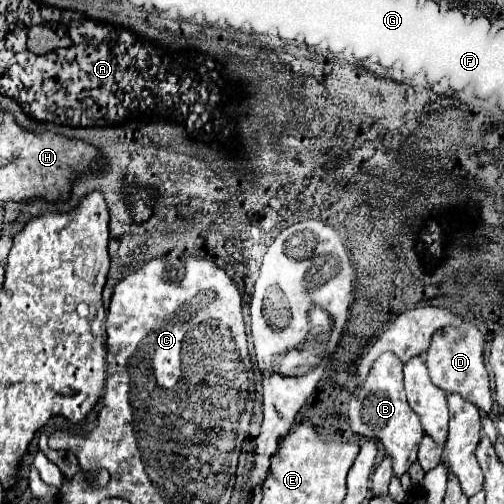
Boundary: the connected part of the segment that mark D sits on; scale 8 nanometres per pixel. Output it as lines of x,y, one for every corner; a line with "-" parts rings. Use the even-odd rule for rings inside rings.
462,323
460,327
440,329
432,335
432,345
426,353
426,367
430,379
444,393
458,393
464,401
476,405
484,415
492,413
492,393
490,375
484,367
484,337
472,323

